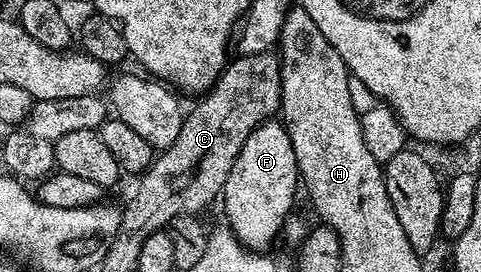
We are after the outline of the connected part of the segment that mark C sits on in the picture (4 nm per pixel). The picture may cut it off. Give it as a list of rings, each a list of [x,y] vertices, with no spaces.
[[[269,51],[248,56],[237,56],[229,60],[216,84],[199,98],[200,101],[184,114],[182,131],[178,139],[153,160],[152,165],[139,178],[139,192],[147,193],[149,189],[188,189],[188,209],[194,209],[198,215],[212,200],[219,198],[224,192],[224,184],[230,175],[230,167],[234,167],[234,159],[238,159],[238,151],[242,151],[242,143],[250,139],[250,135],[262,122],[275,118],[280,113],[280,59],[275,52]]]

